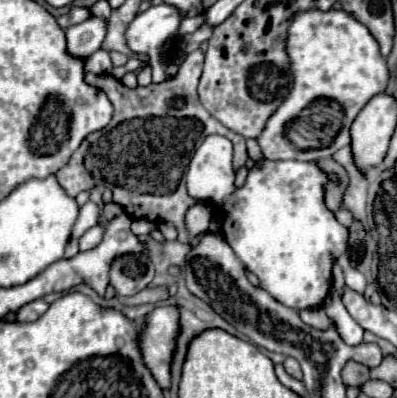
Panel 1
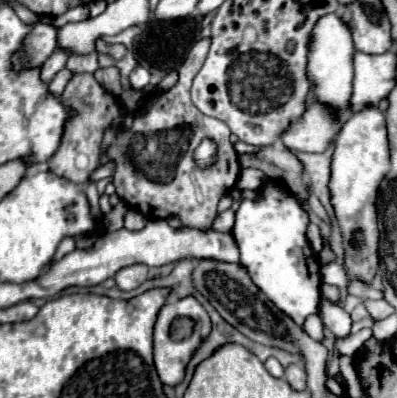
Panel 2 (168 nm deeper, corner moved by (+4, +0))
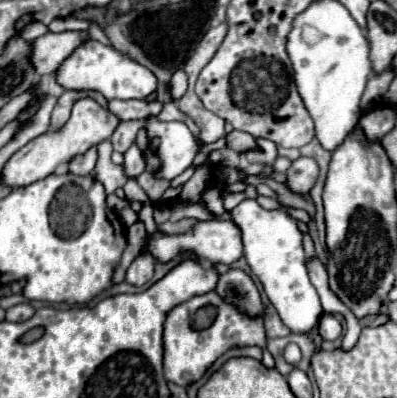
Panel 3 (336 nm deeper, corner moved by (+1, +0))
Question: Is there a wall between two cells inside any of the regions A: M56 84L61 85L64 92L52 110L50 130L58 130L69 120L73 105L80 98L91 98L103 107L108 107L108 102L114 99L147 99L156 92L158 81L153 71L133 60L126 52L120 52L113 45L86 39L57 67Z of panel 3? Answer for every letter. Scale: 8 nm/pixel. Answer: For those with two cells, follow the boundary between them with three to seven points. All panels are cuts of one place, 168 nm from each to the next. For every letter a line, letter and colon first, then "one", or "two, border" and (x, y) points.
A: two, border (64, 91), (66, 89), (96, 90), (108, 101)

